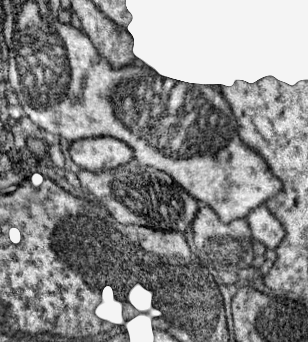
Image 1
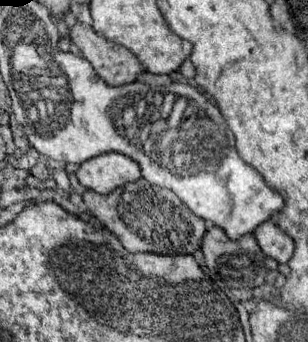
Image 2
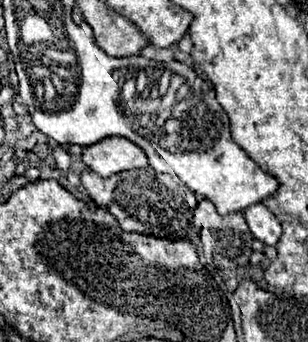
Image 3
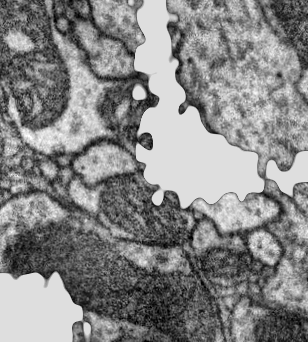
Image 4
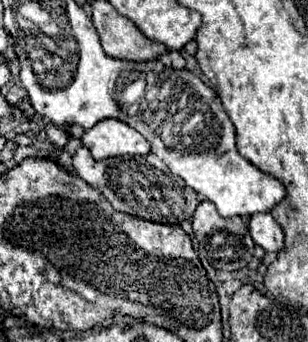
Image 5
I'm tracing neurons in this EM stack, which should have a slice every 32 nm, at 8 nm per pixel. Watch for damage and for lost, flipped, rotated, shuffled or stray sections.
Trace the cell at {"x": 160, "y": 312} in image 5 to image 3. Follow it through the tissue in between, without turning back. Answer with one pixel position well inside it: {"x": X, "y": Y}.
{"x": 63, "y": 273}

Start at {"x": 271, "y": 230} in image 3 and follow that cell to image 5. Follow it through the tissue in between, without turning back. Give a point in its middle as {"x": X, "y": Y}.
{"x": 265, "y": 230}

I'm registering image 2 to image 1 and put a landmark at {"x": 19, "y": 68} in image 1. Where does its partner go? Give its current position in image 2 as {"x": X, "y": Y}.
{"x": 22, "y": 104}

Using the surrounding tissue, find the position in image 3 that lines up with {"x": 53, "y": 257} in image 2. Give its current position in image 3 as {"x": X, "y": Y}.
{"x": 50, "y": 238}

